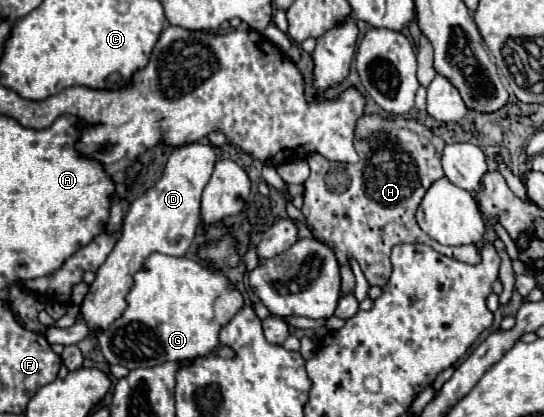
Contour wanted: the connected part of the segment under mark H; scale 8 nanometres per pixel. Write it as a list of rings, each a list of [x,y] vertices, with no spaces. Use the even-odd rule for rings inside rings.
[[[365,115],[357,123],[355,141],[359,149],[357,165],[331,163],[321,155],[309,155],[307,159],[311,175],[305,181],[305,203],[301,211],[313,235],[333,249],[339,265],[349,265],[355,259],[367,281],[379,287],[385,287],[389,281],[389,255],[399,243],[425,243],[447,257],[477,265],[481,257],[475,245],[463,245],[463,255],[459,247],[441,247],[415,221],[415,211],[427,187],[435,179],[445,177],[441,151],[433,143],[443,139],[415,119]]]

